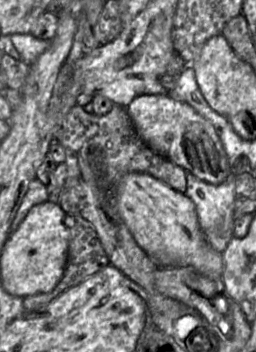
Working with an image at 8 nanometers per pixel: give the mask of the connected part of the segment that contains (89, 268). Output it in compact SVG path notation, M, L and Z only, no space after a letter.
M65 214L64 225L68 232L68 259L64 274L51 292L24 298L23 307L25 310L34 310L50 303L66 290L80 284L109 264L97 233L88 221L78 215Z

